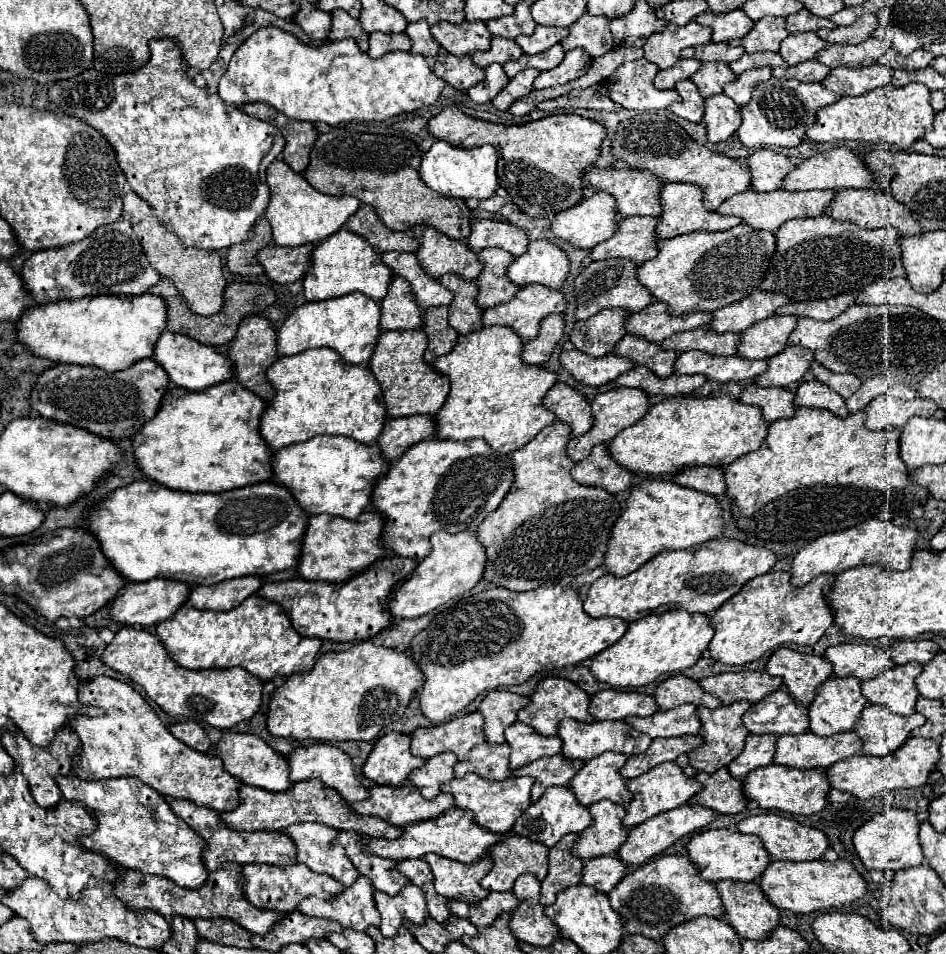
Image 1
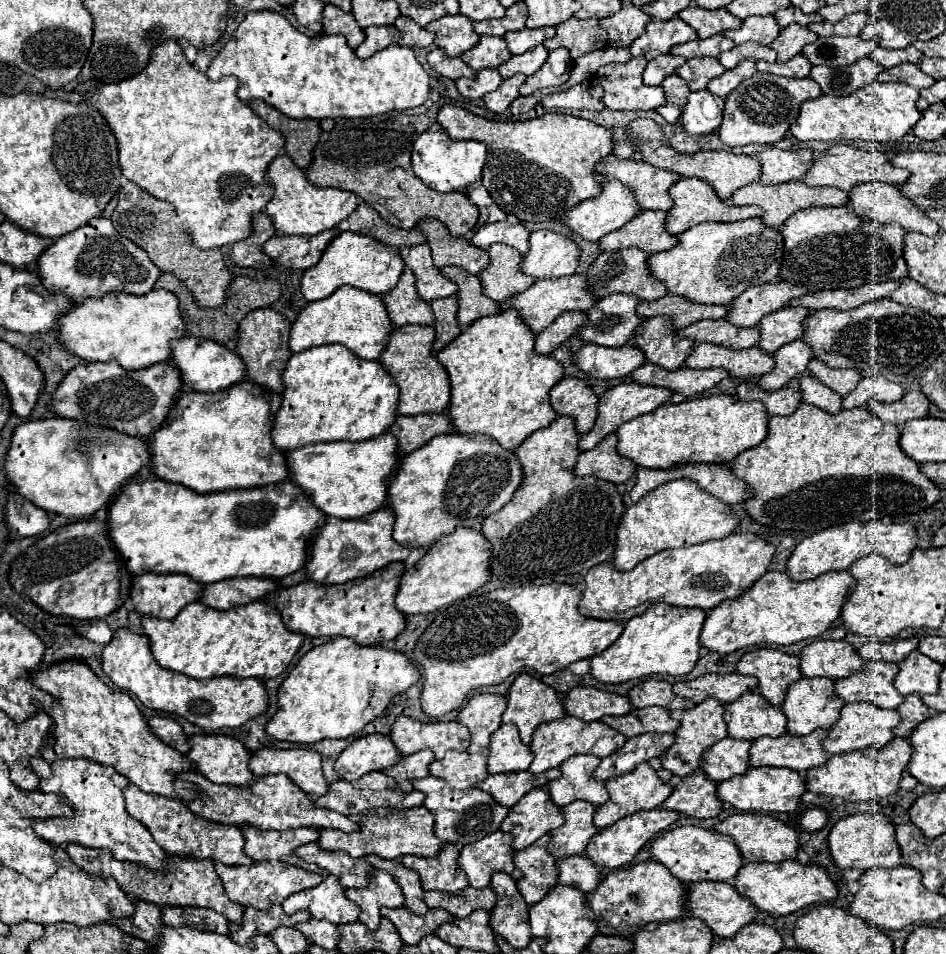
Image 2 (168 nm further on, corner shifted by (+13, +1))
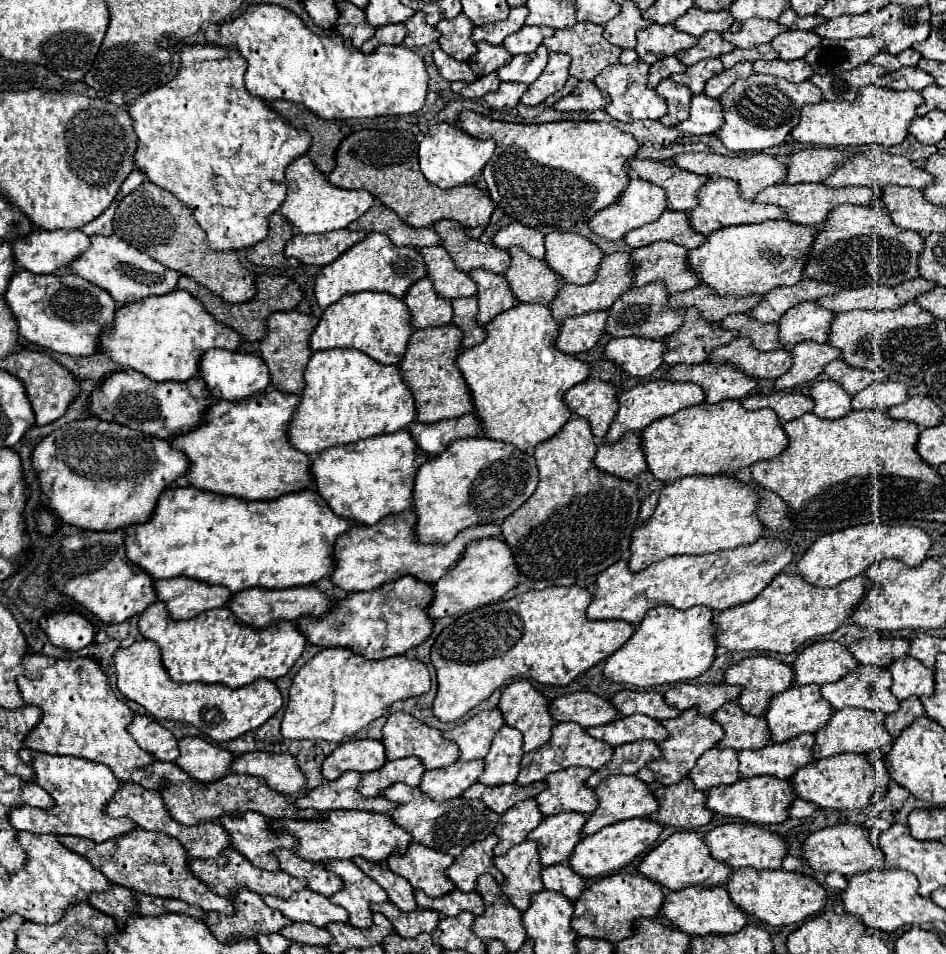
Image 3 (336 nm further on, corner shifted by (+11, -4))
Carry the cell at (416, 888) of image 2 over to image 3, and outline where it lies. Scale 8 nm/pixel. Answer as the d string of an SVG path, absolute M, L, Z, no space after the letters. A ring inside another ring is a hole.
M355 857L353 863L355 863L365 875L369 875L371 879L375 879L375 881L387 891L391 903L395 903L401 911L409 913L409 911L417 909L417 903L415 903L415 897L413 897L413 887L411 887L411 883L409 883L405 877L395 875L395 873L389 869L387 861L375 863L375 861L367 861L367 859Z

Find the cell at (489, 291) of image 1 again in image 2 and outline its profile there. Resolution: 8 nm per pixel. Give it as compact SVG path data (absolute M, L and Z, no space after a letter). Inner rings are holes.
M493 244L489 248L491 264L487 270L479 274L483 282L483 292L493 298L495 302L503 304L505 300L525 292L535 278L521 272L521 260L523 256L505 244Z

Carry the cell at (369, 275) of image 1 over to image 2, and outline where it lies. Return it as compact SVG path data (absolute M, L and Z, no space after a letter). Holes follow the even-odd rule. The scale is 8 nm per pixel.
M341 232L327 246L321 260L305 272L301 280L301 292L311 302L331 296L343 284L349 284L373 294L385 294L397 286L397 280L403 274L403 268L405 268L405 262L401 260L397 248L387 246L367 234Z

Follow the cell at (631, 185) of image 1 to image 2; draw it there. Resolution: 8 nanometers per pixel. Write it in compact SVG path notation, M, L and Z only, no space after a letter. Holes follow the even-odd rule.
M643 160L607 162L601 168L601 174L629 186L643 210L669 210L673 206L669 188L681 178L675 172L651 166Z

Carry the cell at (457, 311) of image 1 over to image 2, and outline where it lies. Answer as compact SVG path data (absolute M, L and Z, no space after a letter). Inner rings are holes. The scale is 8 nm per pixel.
M445 266L443 274L459 286L459 290L457 290L457 298L459 298L457 318L459 318L461 328L467 328L481 316L499 312L499 304L483 294L479 276L469 274L465 268L459 268L459 266Z

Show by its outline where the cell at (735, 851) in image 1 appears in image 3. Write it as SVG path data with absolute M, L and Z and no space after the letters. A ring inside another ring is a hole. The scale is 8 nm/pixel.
M677 831L667 841L663 841L661 845L657 845L645 855L645 859L639 865L639 873L661 883L669 891L679 891L691 885L723 887L729 881L733 869L723 861L715 859L709 853L709 847L705 845L705 841L695 831Z

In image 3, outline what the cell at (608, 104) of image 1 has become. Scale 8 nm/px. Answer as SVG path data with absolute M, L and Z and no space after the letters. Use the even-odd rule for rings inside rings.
M579 81L575 85L575 89L559 99L553 109L555 111L597 111L597 109L605 109L609 97L605 93L601 93L593 81Z

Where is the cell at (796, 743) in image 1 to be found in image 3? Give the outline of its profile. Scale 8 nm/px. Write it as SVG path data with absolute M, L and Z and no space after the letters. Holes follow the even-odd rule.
M803 733L785 743L769 743L757 751L739 751L739 773L743 777L773 775L779 779L791 779L795 771L815 761L813 757L815 735Z

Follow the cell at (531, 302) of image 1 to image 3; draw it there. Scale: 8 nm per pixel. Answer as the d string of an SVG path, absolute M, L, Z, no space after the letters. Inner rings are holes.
M613 253L613 255L607 255L599 269L597 269L597 277L595 281L587 283L587 285L561 285L557 295L553 297L553 301L547 305L551 309L551 315L555 321L563 323L565 319L569 317L579 317L583 313L593 313L593 311L607 311L613 301L623 295L629 285L631 285L631 263L629 263L629 253Z

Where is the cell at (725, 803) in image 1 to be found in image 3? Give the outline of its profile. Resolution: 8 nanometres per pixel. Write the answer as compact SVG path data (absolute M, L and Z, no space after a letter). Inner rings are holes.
M685 777L677 785L659 787L655 791L655 799L659 799L659 811L651 815L653 821L661 825L673 825L677 829L697 829L713 819L713 811L705 807L707 795L697 791L691 785L691 779Z

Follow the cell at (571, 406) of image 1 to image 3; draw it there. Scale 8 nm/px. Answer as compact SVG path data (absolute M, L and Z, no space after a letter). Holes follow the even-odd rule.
M599 379L577 383L563 395L563 401L573 415L589 421L591 431L597 439L605 437L619 407L613 385Z

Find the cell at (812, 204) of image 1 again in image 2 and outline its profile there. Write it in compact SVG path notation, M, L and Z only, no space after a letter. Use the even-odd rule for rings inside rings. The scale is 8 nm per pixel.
M753 182L749 186L739 188L729 200L729 206L743 206L743 204L753 204L763 208L763 222L769 228L779 228L789 216L793 216L797 210L805 210L811 206L845 206L847 204L849 194L839 190L839 188L831 188L831 186L821 186L821 188L811 188L805 182L783 182L783 184L775 184L775 186L763 186L761 182Z

